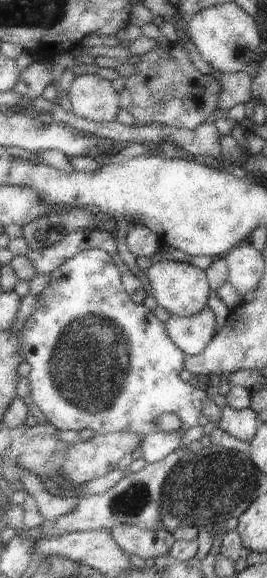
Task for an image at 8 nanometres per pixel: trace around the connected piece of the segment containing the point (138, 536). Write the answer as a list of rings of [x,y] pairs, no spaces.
[[[117,525],[109,530],[119,548],[128,555],[139,556],[143,560],[153,560],[168,554],[176,541],[165,529],[140,529],[129,525]]]

